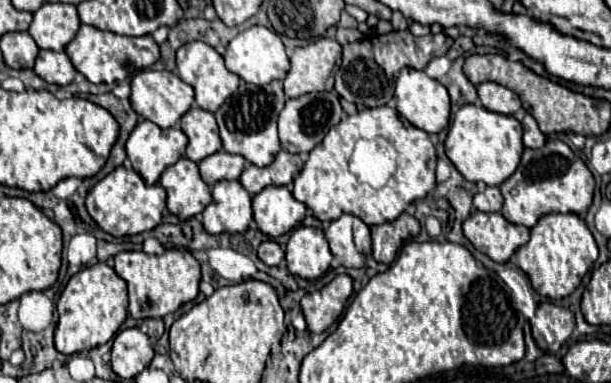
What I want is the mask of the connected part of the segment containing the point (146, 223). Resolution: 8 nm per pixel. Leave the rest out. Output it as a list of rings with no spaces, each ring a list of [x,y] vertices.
[[[117,167],[89,191],[85,205],[89,215],[103,231],[107,231],[113,237],[125,237],[125,235],[151,231],[153,227],[157,227],[163,219],[165,199],[167,199],[167,193],[159,183],[145,185],[141,175],[135,173],[133,169]]]

